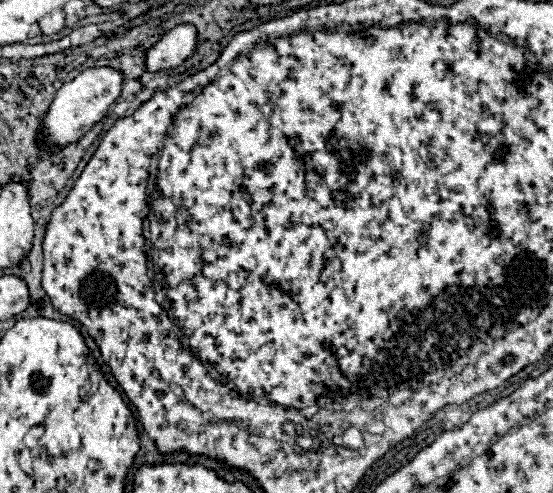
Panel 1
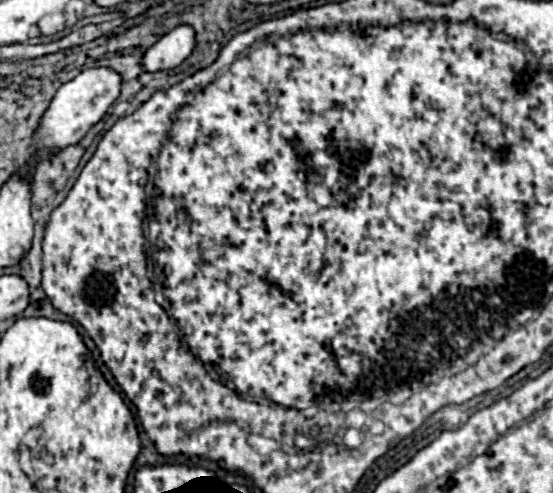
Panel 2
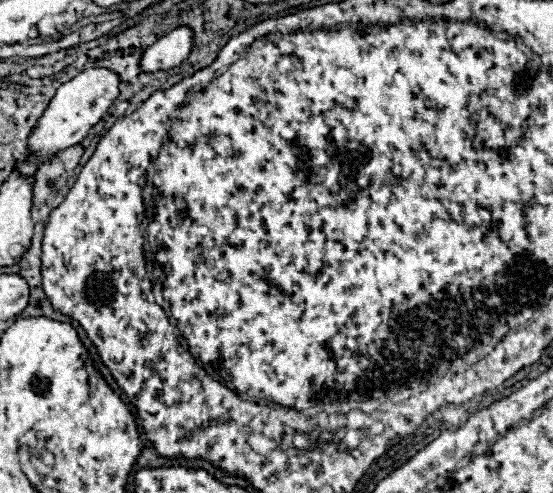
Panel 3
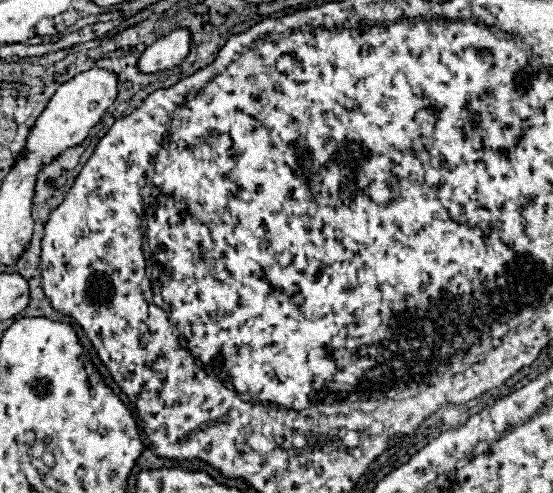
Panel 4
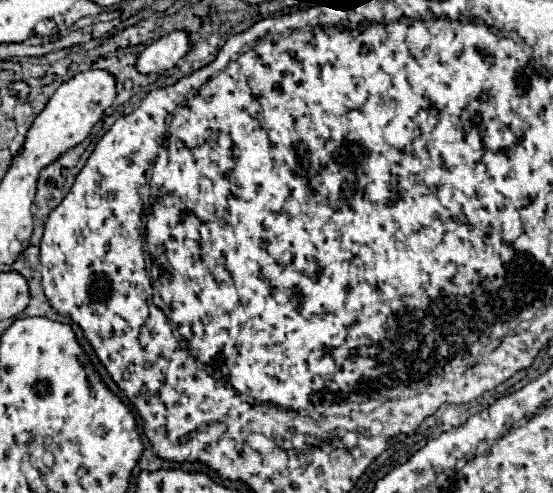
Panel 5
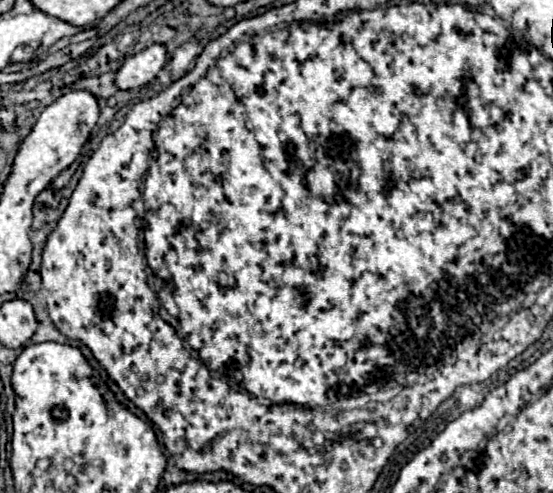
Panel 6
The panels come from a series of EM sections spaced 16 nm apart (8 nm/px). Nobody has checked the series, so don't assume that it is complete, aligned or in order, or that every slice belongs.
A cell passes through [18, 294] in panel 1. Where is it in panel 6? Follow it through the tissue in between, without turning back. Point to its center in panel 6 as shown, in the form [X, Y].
[16, 322]

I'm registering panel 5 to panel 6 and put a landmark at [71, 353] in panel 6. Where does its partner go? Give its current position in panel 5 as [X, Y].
[61, 330]

